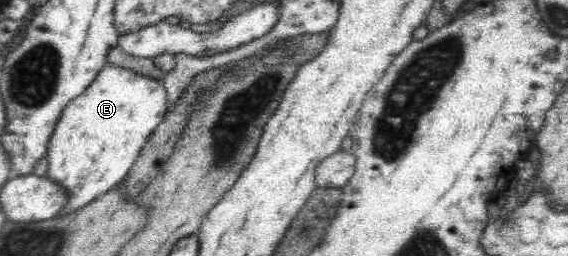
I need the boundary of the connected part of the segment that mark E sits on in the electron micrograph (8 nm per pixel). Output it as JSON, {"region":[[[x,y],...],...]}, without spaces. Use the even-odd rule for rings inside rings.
{"region":[[[105,65],[85,92],[62,109],[58,123],[50,136],[46,154],[48,159],[46,178],[64,188],[68,195],[66,204],[52,219],[56,220],[58,217],[79,211],[120,184],[138,159],[141,149],[149,140],[149,135],[162,123],[168,107],[166,91],[158,81],[138,75],[130,69]]]}

